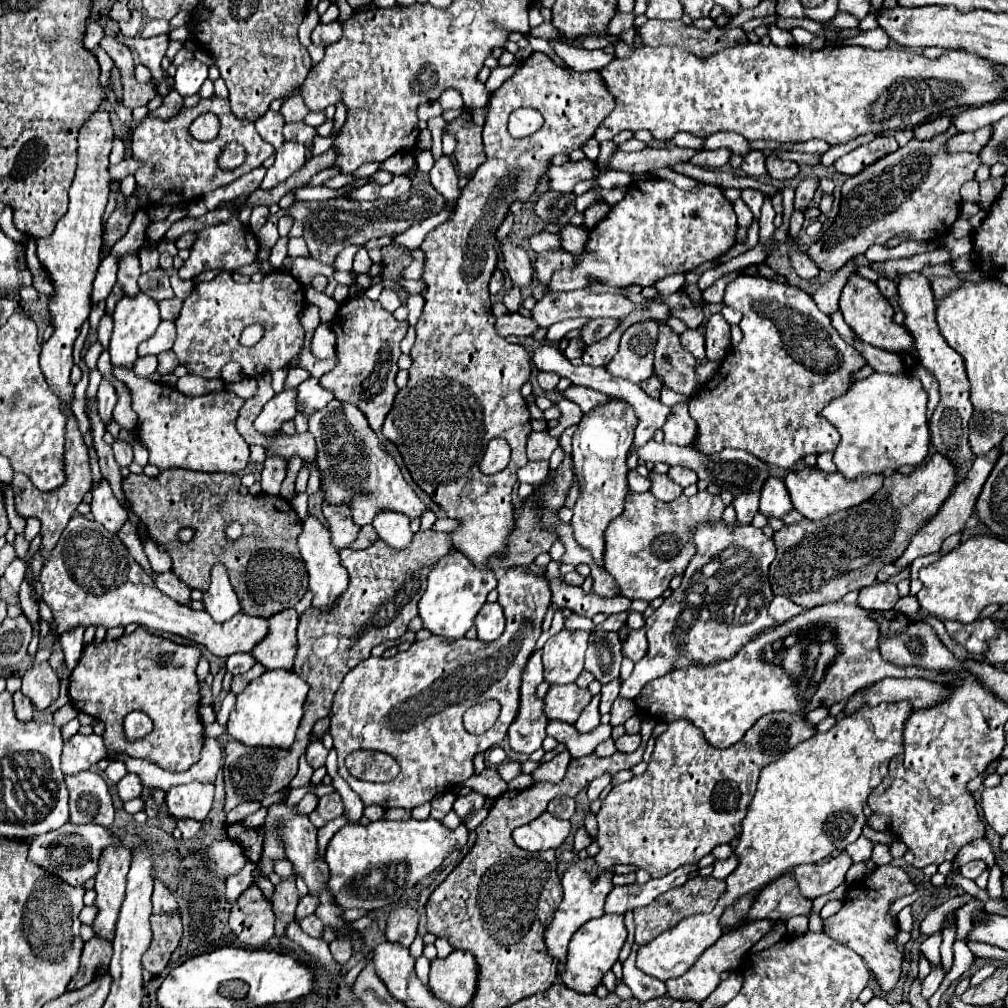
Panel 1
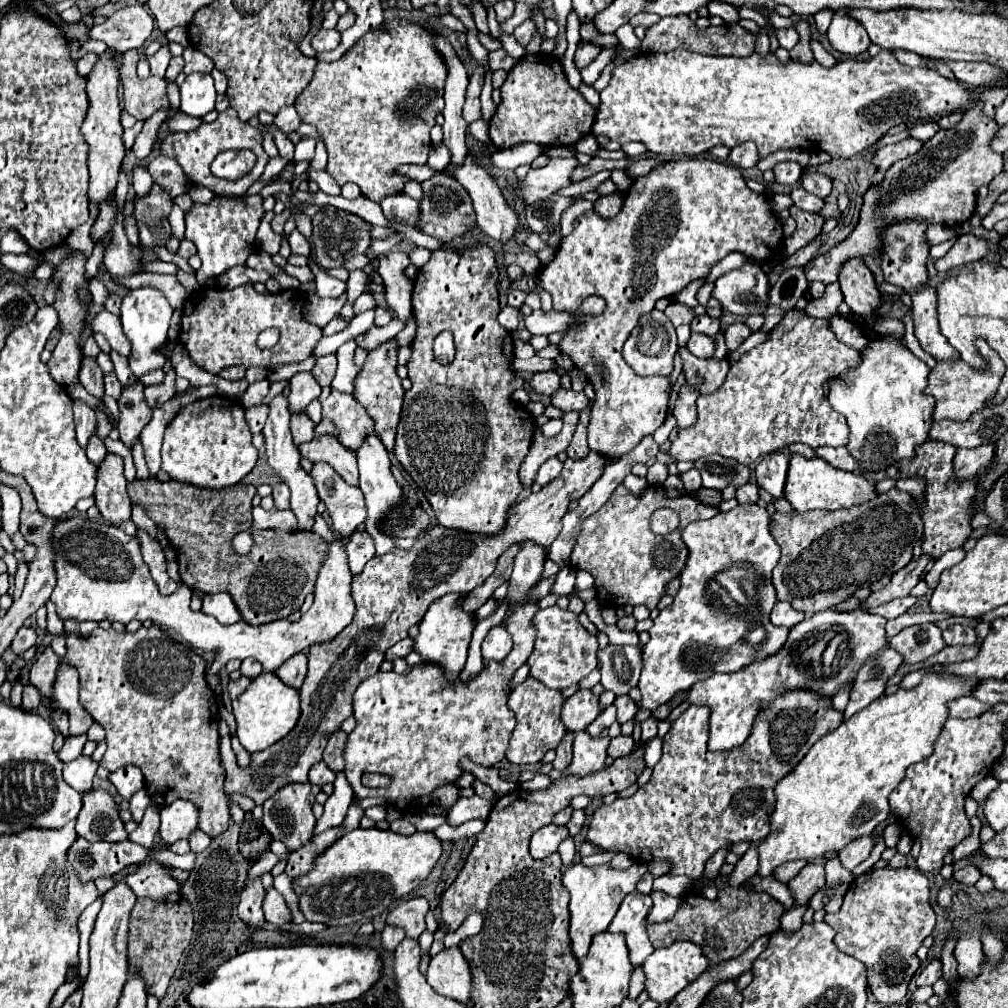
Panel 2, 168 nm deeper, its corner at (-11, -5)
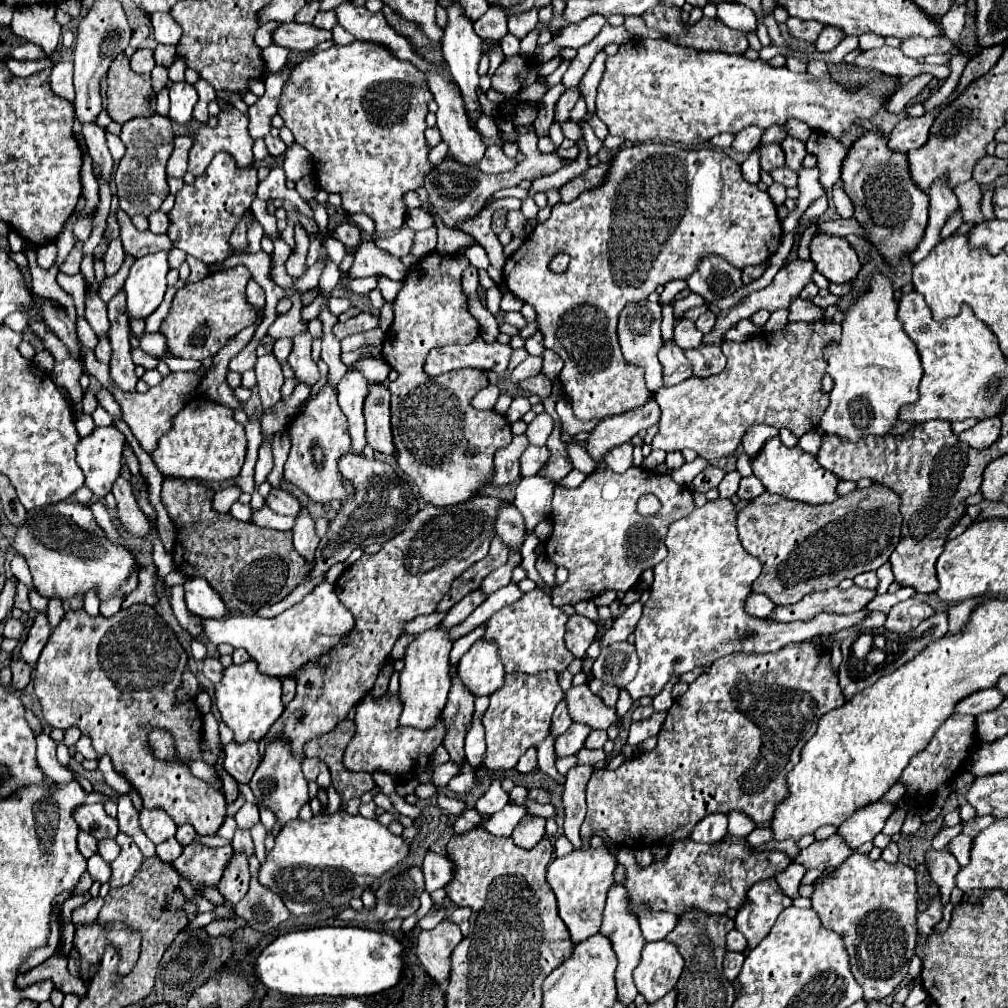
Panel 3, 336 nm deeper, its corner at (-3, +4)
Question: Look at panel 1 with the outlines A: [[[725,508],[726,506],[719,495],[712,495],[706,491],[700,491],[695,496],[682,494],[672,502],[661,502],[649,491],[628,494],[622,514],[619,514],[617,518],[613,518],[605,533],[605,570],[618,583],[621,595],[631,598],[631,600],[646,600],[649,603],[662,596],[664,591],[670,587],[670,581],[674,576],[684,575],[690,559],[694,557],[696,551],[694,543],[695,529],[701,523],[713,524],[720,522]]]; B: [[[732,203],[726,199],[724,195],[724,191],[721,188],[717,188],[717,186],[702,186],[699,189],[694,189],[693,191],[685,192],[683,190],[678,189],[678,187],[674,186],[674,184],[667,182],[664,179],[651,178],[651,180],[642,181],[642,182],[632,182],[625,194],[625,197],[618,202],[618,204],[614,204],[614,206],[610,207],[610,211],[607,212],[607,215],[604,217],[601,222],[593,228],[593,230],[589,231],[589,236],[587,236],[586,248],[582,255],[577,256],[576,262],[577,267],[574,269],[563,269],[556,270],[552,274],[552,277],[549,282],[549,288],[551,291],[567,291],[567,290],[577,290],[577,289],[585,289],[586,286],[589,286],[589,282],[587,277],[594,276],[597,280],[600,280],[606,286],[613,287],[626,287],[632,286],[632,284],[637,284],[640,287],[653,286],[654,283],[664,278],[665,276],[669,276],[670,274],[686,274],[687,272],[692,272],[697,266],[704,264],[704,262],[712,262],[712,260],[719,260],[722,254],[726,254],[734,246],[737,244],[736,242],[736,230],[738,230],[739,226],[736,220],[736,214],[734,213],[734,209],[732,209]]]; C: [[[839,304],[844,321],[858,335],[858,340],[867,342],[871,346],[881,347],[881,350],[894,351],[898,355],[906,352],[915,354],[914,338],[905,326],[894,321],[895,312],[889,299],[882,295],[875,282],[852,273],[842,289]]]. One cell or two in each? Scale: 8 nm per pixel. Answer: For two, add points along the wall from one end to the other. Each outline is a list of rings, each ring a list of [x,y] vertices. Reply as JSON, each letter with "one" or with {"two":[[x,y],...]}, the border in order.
{"A":"one","B":"one","C":"one"}

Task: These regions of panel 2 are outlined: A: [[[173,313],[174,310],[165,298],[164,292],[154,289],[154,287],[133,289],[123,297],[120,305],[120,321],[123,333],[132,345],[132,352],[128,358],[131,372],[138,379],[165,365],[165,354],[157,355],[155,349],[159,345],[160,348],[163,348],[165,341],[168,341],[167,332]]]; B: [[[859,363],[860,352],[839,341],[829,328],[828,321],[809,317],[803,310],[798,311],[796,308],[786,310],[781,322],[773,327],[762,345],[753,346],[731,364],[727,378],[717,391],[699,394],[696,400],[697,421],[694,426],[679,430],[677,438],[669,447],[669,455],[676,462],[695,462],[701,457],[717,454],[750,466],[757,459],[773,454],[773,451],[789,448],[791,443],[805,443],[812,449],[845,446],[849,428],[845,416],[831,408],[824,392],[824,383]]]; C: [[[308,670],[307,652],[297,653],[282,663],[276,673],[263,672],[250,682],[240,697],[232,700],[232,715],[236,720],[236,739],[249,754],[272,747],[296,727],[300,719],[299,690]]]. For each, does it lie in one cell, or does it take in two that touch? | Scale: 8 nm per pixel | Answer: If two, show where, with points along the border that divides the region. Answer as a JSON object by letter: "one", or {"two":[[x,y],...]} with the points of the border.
{"A":"one","B":"one","C":{"two":[[276,673],[285,684],[298,690]]}}

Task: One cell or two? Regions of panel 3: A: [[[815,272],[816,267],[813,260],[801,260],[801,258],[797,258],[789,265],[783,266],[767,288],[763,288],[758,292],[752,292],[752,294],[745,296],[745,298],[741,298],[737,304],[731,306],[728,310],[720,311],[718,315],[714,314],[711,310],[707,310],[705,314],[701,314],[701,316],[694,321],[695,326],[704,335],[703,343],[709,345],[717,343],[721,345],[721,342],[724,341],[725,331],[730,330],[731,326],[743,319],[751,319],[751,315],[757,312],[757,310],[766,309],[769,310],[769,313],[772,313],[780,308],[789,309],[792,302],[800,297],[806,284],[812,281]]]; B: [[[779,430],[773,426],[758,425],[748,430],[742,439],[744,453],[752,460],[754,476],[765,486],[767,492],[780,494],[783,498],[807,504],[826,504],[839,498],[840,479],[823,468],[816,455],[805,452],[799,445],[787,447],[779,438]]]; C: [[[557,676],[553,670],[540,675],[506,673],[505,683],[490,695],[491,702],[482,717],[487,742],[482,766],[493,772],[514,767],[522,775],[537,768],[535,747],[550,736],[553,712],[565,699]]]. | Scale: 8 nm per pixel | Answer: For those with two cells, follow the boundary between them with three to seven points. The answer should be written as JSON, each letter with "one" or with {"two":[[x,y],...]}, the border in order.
{"A":{"two":[[716,315],[713,327],[703,334]]},"B":{"two":[[778,437],[771,437],[752,461]]},"C":{"two":[[534,747],[531,746],[516,762],[515,766]]}}

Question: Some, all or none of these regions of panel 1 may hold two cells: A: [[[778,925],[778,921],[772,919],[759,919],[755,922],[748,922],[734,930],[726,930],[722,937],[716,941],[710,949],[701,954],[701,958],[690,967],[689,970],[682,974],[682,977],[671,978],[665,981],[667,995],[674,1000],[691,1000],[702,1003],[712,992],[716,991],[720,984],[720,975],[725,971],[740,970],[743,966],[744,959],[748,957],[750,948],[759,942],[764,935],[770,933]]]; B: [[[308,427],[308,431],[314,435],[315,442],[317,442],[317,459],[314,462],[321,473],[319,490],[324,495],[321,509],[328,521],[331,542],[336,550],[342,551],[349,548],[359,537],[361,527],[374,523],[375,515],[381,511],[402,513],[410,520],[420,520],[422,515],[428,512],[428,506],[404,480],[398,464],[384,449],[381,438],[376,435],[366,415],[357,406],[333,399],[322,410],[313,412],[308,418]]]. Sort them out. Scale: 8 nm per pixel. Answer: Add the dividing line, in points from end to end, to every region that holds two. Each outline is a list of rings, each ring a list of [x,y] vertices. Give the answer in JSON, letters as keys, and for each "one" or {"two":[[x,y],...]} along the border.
{"A":"one","B":{"two":[[324,501],[331,504],[345,504],[348,507],[351,518],[360,527]]}}

